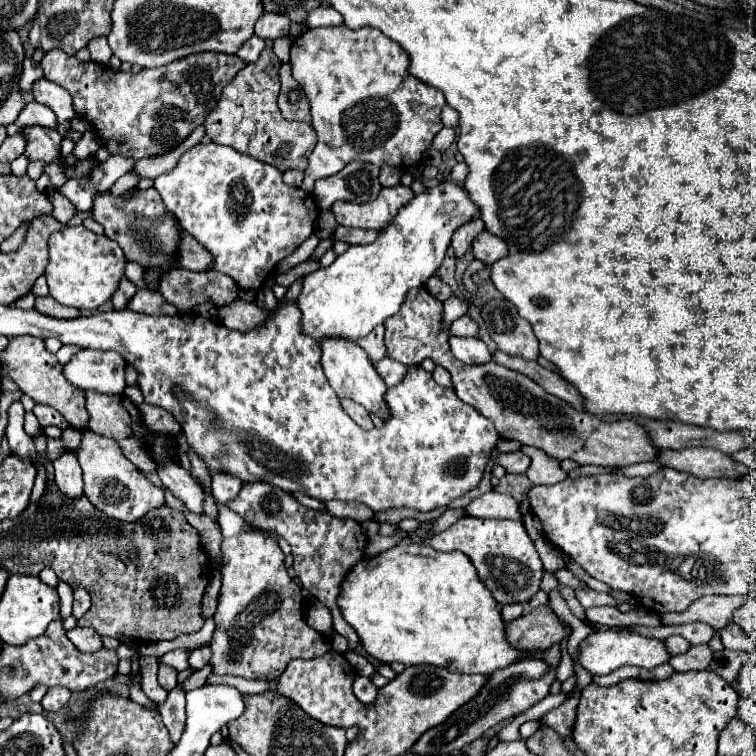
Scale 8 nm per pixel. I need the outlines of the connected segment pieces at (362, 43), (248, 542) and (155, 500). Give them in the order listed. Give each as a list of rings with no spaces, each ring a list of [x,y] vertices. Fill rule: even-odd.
[[[344,25],[308,29],[292,43],[290,65],[292,77],[300,83],[310,101],[312,127],[318,135],[318,143],[308,157],[304,181],[300,185],[308,193],[320,177],[330,177],[338,173],[350,161],[366,161],[378,167],[394,165],[408,169],[422,159],[422,153],[432,145],[434,135],[444,127],[440,121],[442,107],[446,105],[444,93],[432,85],[412,79],[412,75],[406,73],[408,55],[404,55],[402,47],[386,37],[380,29],[348,29]]]
[[[244,533],[244,535],[238,535],[238,537],[230,537],[230,539],[224,539],[222,541],[222,589],[220,589],[220,595],[218,595],[218,609],[214,613],[214,623],[216,623],[216,629],[214,629],[214,635],[212,635],[212,641],[210,641],[210,649],[212,649],[212,659],[210,659],[210,667],[212,667],[212,673],[214,675],[236,675],[236,677],[244,677],[244,679],[264,679],[264,681],[274,681],[278,679],[286,665],[292,661],[292,659],[314,659],[314,657],[320,657],[324,655],[326,651],[332,649],[332,641],[328,637],[324,637],[322,633],[318,633],[316,629],[308,627],[308,623],[304,621],[304,609],[302,609],[302,589],[294,583],[294,579],[290,579],[290,575],[286,573],[286,567],[284,567],[284,553],[282,549],[276,545],[274,539],[268,539],[260,533]]]
[[[84,431],[82,447],[78,451],[78,461],[84,471],[84,483],[86,483],[86,495],[92,499],[94,507],[104,511],[108,517],[118,521],[140,521],[148,511],[158,509],[164,505],[164,491],[156,485],[152,485],[142,471],[138,471],[120,451],[118,443],[112,439],[106,439],[102,435],[96,435],[94,431]]]

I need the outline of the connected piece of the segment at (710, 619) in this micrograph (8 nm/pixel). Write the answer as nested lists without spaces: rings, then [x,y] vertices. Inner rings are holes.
[[[708,595],[701,597],[692,603],[682,613],[668,613],[662,615],[664,625],[682,625],[682,623],[694,623],[694,621],[704,621],[712,625],[716,631],[724,629],[728,621],[732,619],[732,613],[744,604],[748,596],[716,596]]]

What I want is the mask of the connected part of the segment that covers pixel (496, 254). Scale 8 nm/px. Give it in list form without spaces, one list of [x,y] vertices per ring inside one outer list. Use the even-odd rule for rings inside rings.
[[[484,229],[484,231],[478,233],[476,239],[472,241],[472,253],[474,253],[474,257],[480,259],[482,263],[492,265],[494,261],[498,261],[498,259],[502,259],[504,255],[508,255],[508,247],[506,247],[506,243],[504,243],[500,237],[496,237],[494,233],[490,233],[490,231]]]

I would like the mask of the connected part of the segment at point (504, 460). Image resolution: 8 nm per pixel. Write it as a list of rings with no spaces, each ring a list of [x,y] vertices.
[[[522,451],[498,455],[494,461],[496,461],[498,465],[502,465],[508,473],[526,473],[526,469],[530,467],[530,459],[528,459]]]

